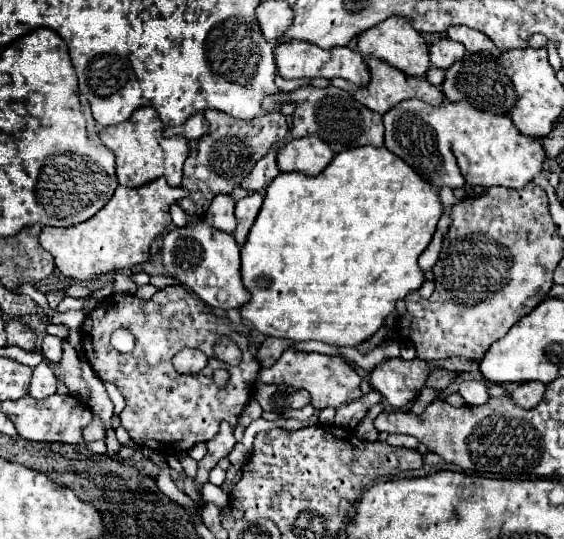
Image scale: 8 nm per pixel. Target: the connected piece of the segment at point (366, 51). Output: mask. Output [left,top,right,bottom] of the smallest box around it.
[358,16,430,76]

